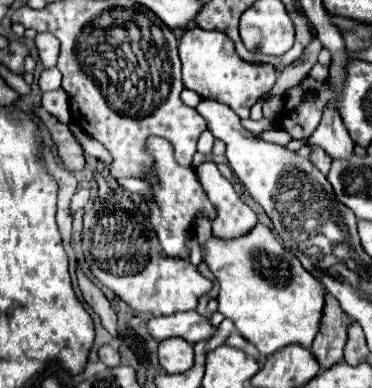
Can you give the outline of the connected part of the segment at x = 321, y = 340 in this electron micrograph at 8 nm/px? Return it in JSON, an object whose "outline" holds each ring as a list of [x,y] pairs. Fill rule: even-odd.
{"outline":[[[326,292],[326,306],[320,318],[320,332],[316,334],[312,344],[312,352],[320,362],[320,370],[342,360],[346,344],[346,328],[348,328],[348,314],[344,314],[338,300]]]}

